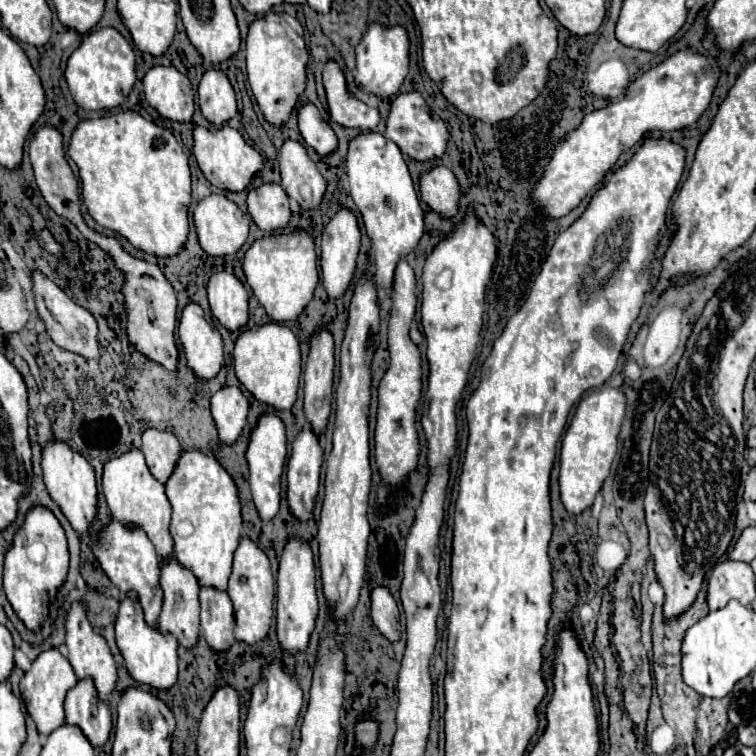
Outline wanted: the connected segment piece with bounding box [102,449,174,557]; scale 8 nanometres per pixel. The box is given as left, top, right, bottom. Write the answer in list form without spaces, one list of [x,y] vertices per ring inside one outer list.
[[[134,449],[128,451],[116,459],[110,459],[104,465],[104,477],[102,477],[102,491],[106,497],[106,503],[110,507],[110,513],[114,519],[118,519],[124,527],[134,529],[140,527],[156,547],[158,557],[172,557],[172,535],[168,531],[170,525],[170,503],[164,493],[164,485],[152,477],[152,473],[146,467],[142,451]]]

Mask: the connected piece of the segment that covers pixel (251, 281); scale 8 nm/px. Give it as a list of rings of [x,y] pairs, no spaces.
[[[294,231],[290,235],[270,235],[252,243],[244,257],[246,281],[266,309],[266,315],[274,323],[294,321],[310,303],[318,285],[318,265],[314,253],[314,241],[306,231]]]

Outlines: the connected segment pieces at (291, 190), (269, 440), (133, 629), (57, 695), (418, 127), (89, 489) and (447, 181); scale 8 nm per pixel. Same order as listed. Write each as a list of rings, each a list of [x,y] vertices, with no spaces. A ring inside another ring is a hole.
[[[288,139],[280,149],[278,161],[280,161],[282,189],[286,191],[286,195],[298,201],[302,209],[316,209],[322,203],[326,181],[318,173],[306,149],[298,141]]]
[[[276,415],[260,417],[256,429],[250,435],[246,459],[248,459],[248,467],[250,467],[248,483],[250,483],[250,491],[252,491],[256,511],[258,511],[262,521],[270,521],[276,517],[278,507],[280,507],[280,475],[284,471],[284,461],[286,461],[284,425]]]
[[[134,593],[124,595],[116,615],[116,643],[124,657],[124,665],[134,681],[146,683],[154,689],[170,689],[178,679],[178,643],[172,635],[162,635],[158,629],[146,625]]]
[[[50,649],[50,651],[40,653],[40,657],[32,663],[32,669],[22,677],[20,693],[26,703],[26,711],[34,719],[40,735],[48,735],[54,729],[58,729],[60,725],[64,725],[64,713],[62,713],[64,699],[66,699],[66,693],[76,683],[78,683],[78,679],[74,675],[70,663],[60,655],[58,649]]]
[[[416,91],[412,93],[400,93],[390,109],[388,121],[386,121],[386,133],[384,133],[390,141],[394,141],[410,159],[416,161],[434,161],[440,159],[446,151],[446,143],[448,143],[448,131],[444,121],[436,115],[432,115],[428,103],[424,101],[424,97]]]
[[[52,441],[42,451],[42,469],[44,469],[44,483],[46,483],[48,493],[54,499],[54,503],[62,509],[62,513],[66,515],[72,529],[80,537],[88,535],[98,515],[98,489],[96,489],[92,465],[82,455],[72,451],[68,445]]]
[[[434,167],[420,179],[422,201],[444,219],[452,219],[460,209],[460,185],[446,167]]]

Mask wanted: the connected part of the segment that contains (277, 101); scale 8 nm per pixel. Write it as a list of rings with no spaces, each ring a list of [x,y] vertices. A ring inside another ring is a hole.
[[[270,13],[256,19],[246,37],[246,63],[248,83],[264,119],[272,127],[282,127],[306,89],[308,49],[304,37],[296,35],[296,19],[288,13]]]

